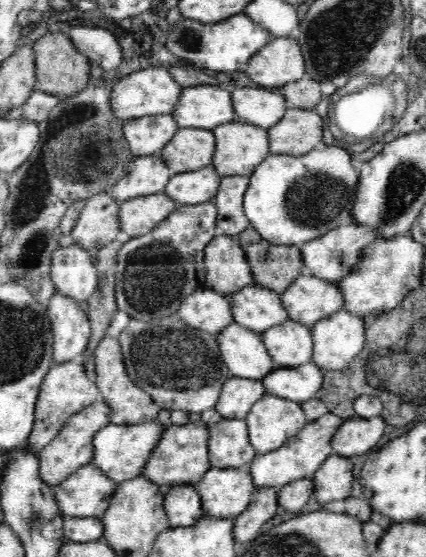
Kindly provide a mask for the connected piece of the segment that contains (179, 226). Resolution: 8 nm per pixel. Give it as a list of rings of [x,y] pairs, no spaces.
[[[213,200],[194,206],[177,204],[172,214],[160,221],[151,231],[124,243],[117,255],[114,271],[118,310],[125,311],[138,321],[165,319],[176,314],[181,303],[193,292],[207,289],[204,247],[216,236],[217,214]]]

